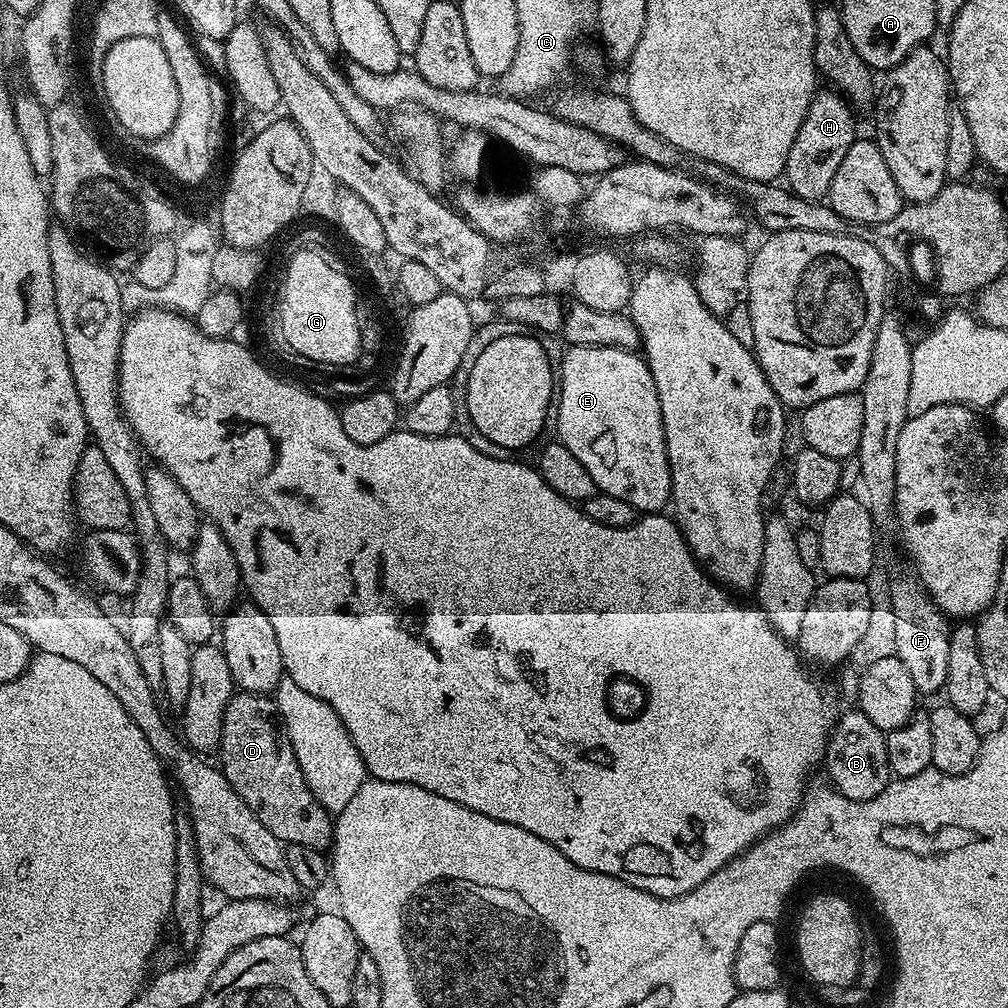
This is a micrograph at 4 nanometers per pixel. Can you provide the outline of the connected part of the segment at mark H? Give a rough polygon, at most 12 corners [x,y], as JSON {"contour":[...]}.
{"contour":[[817,91],[782,173],[791,192],[823,201],[857,113]]}

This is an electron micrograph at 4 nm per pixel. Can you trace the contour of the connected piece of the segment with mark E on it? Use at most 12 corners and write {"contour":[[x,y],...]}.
{"contour":[[569,347],[557,426],[599,491],[672,499],[658,390],[626,348]]}

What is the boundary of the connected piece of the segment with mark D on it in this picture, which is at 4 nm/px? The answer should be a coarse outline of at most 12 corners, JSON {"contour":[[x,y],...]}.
{"contour":[[271,695],[222,718],[230,786],[285,845],[331,849]]}

